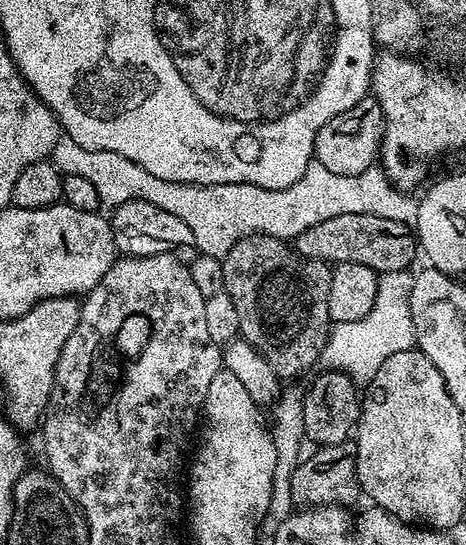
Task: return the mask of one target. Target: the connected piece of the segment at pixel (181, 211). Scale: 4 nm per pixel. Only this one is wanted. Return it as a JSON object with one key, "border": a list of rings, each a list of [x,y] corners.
{"border":[[[68,137],[58,138],[51,152],[51,162],[62,176],[78,175],[95,185],[102,204],[115,209],[133,199],[159,205],[167,213],[179,217],[193,234],[192,246],[203,255],[224,257],[246,235],[273,235],[276,239],[296,240],[299,233],[343,213],[367,213],[395,219],[416,216],[418,200],[398,191],[385,177],[384,171],[370,169],[361,175],[336,175],[331,169],[310,165],[294,187],[285,191],[269,191],[250,183],[220,183],[203,187],[192,183],[172,183],[147,173],[135,161],[114,151],[96,151],[79,145]]]}

